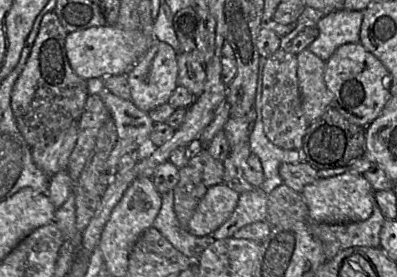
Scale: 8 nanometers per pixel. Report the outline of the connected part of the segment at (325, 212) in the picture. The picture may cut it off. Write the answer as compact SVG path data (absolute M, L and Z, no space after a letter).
M344 173L329 178L319 178L304 187L302 196L308 206L309 219L318 223L353 223L367 220L376 205L375 191L361 174Z

